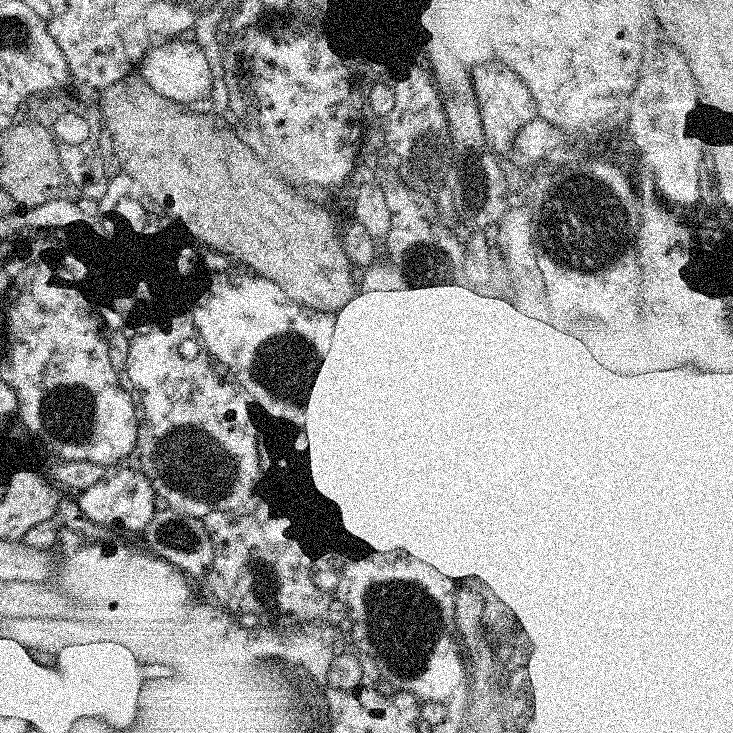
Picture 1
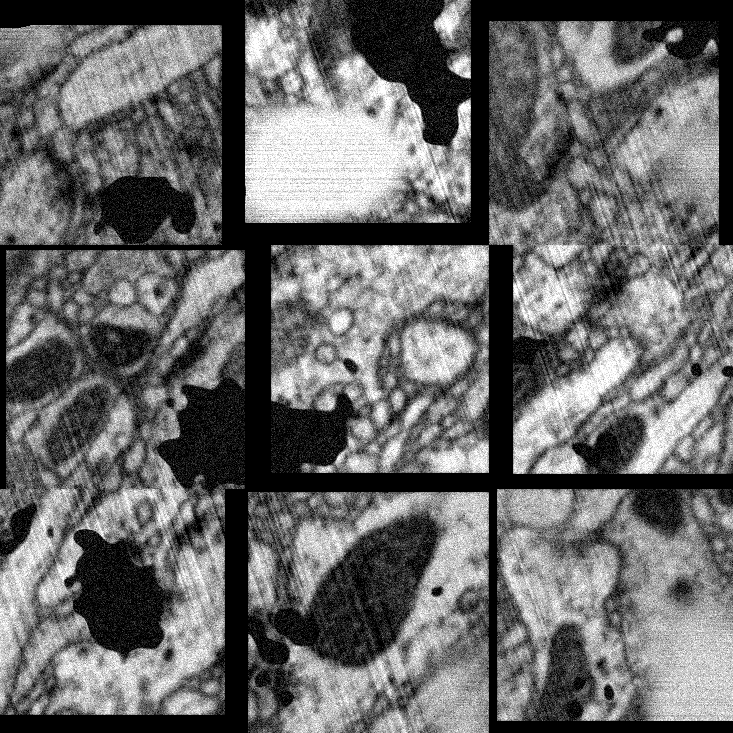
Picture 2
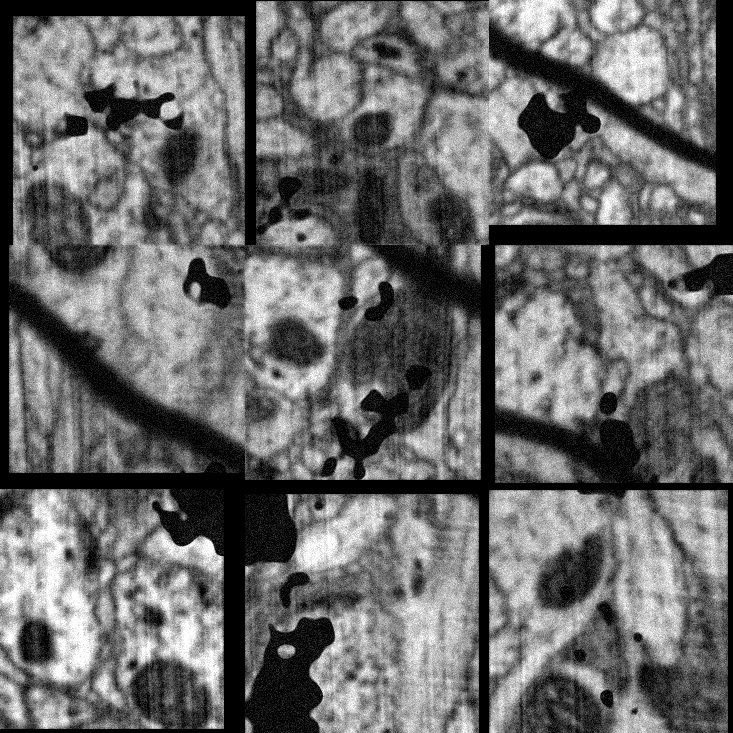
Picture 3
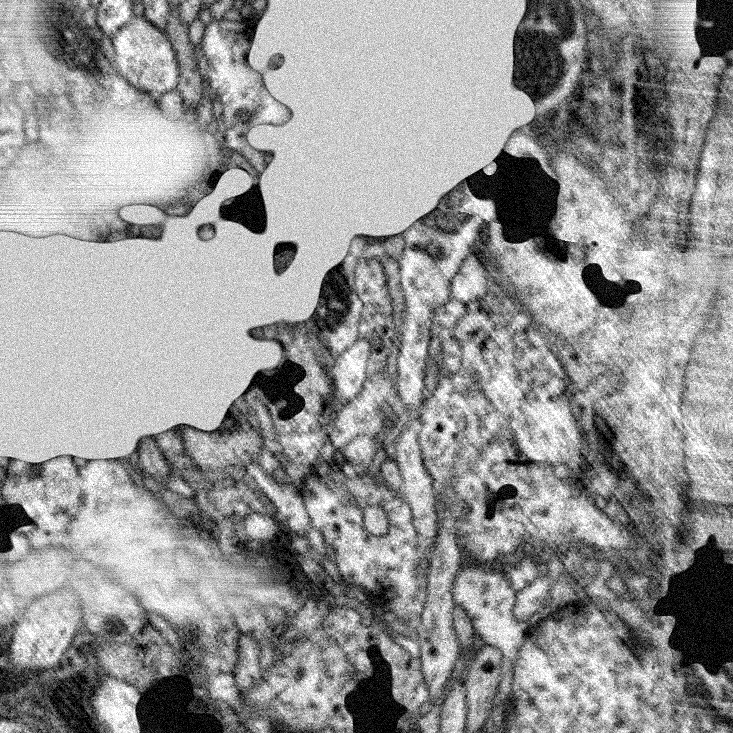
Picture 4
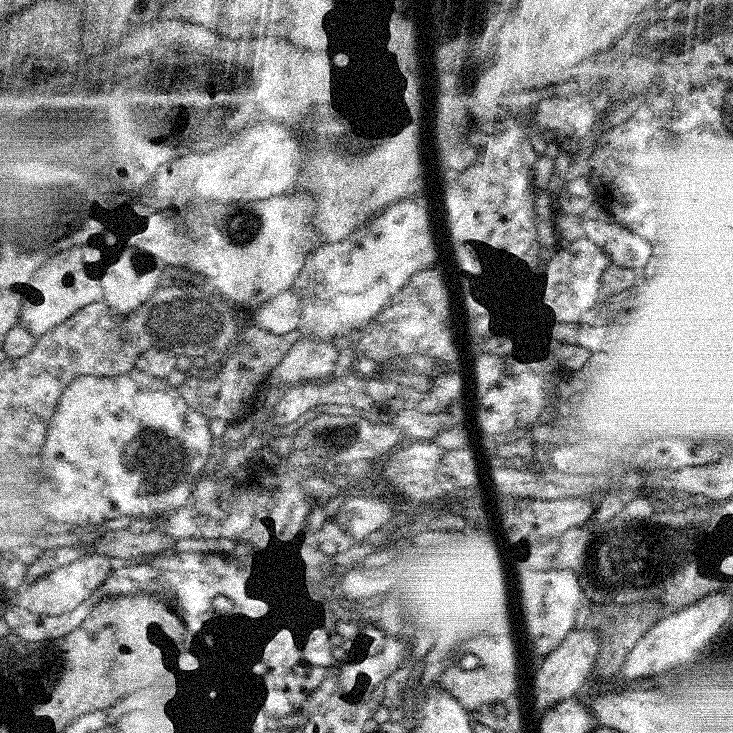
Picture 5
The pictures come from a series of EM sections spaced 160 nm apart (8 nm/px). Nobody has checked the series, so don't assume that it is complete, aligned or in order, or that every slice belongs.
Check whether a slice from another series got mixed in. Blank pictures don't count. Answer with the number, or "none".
2

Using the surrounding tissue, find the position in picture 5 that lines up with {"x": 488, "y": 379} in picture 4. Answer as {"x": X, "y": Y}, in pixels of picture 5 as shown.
{"x": 396, "y": 275}

